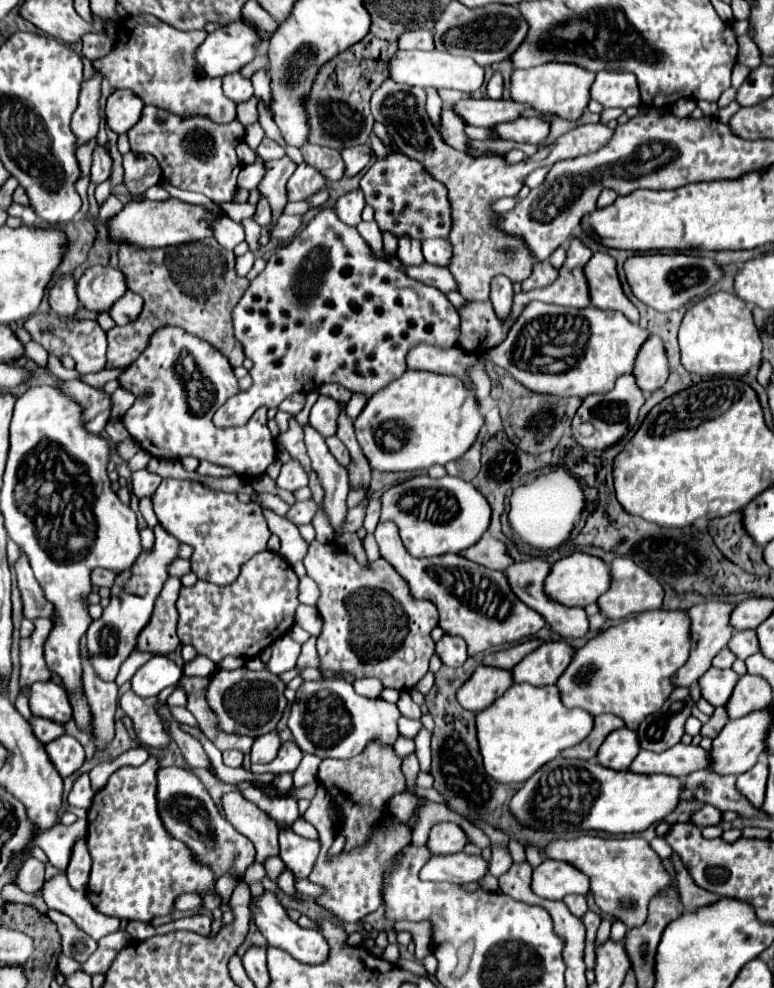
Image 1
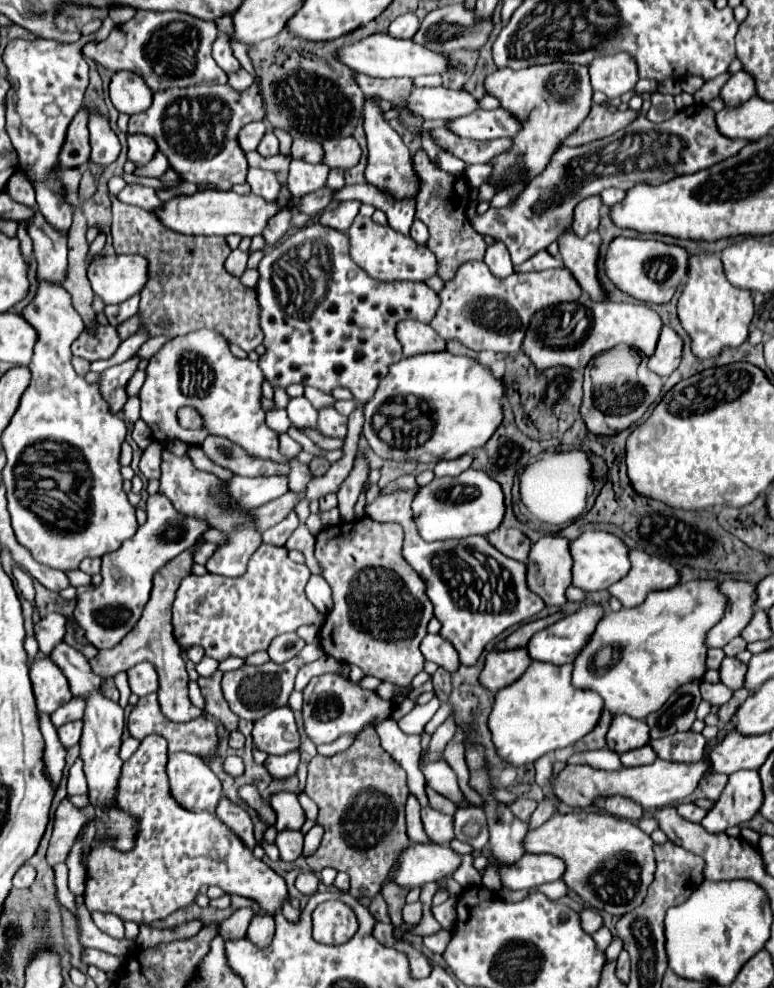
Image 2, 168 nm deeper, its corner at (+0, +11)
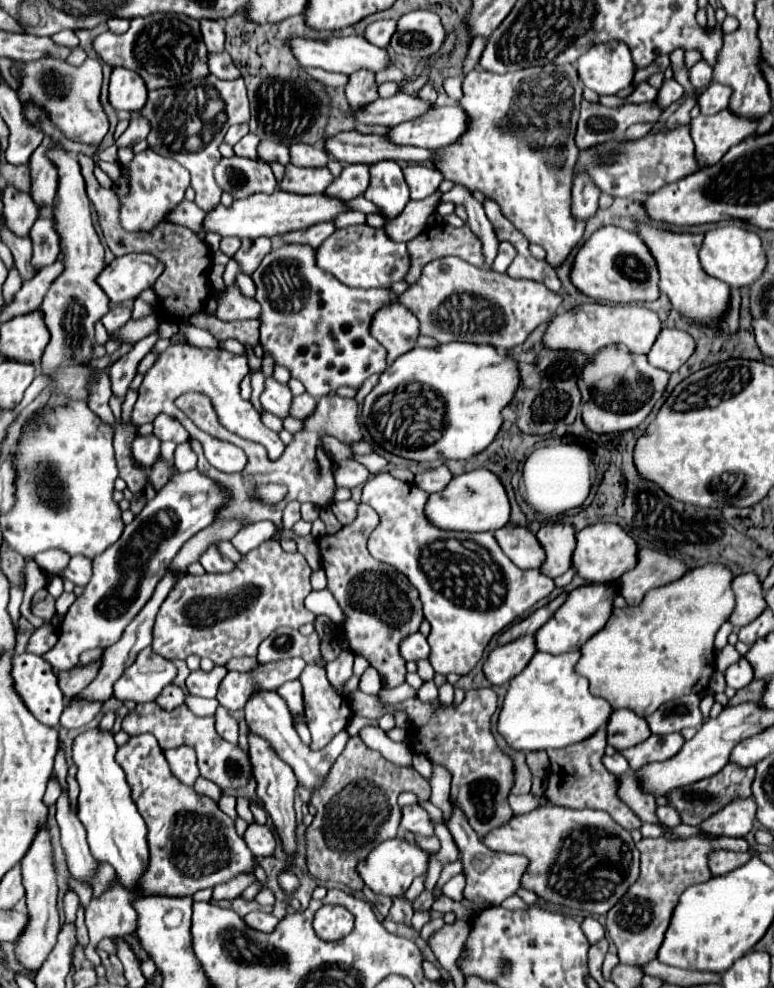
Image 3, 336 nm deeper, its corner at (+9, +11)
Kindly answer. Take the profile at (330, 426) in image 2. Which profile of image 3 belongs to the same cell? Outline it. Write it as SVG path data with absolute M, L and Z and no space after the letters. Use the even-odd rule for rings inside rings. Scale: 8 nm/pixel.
M304 392L304 394L292 398L290 414L298 420L304 420L306 416L310 416L314 412L314 408L316 408L316 398L312 398L308 392Z

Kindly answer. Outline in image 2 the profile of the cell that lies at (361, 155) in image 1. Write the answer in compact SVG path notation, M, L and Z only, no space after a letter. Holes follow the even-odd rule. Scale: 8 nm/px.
M335 138L335 140L327 140L327 142L323 142L323 150L325 150L323 162L325 164L329 162L327 164L329 168L349 170L361 158L361 148L359 148L359 142L355 138Z

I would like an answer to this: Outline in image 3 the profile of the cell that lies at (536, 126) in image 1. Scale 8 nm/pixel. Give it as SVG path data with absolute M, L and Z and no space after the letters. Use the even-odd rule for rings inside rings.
M436 106L410 122L390 128L386 138L402 146L436 150L458 140L466 132L466 122L466 112L460 106Z

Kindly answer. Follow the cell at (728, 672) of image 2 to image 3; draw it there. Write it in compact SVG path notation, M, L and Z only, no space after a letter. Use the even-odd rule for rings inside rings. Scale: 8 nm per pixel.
M744 656L726 670L726 684L734 690L740 690L742 686L748 686L752 680L754 680L754 670L752 670L750 662L746 662Z

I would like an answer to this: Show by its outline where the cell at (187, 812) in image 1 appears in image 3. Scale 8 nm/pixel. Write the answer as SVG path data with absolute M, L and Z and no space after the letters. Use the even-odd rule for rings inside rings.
M178 746L178 748L172 748L172 750L166 750L166 760L170 764L170 770L172 774L188 784L188 786L194 786L196 778L200 776L198 774L198 764L196 764L196 754L194 754L194 748L190 746Z

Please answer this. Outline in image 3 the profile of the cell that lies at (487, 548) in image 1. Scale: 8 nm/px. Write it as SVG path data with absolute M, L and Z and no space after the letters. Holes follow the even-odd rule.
M506 524L494 532L502 552L512 558L512 562L520 568L538 568L546 560L546 552L538 542L536 534L526 526Z

